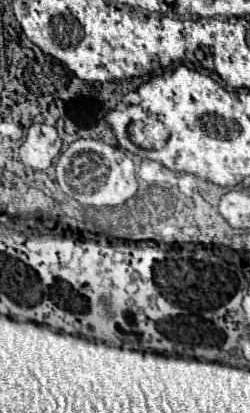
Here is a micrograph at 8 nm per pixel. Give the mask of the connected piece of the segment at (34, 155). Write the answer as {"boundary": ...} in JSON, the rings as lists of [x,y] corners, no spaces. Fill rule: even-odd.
{"boundary":[[[32,124],[20,146],[20,160],[34,170],[48,170],[52,160],[60,154],[60,148],[62,140],[54,126]]]}

